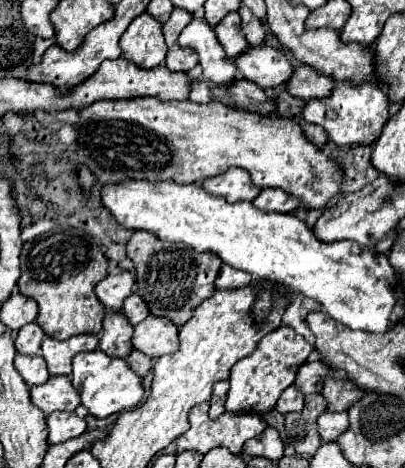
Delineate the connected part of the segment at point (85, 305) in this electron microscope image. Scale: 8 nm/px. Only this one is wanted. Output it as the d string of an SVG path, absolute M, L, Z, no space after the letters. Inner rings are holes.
M56 227L40 237L26 241L20 255L22 277L18 291L38 303L38 325L54 339L68 339L82 333L98 335L102 331L104 305L94 295L96 283L108 275L108 259L100 245L80 229ZM62 253L62 263L58 263Z

